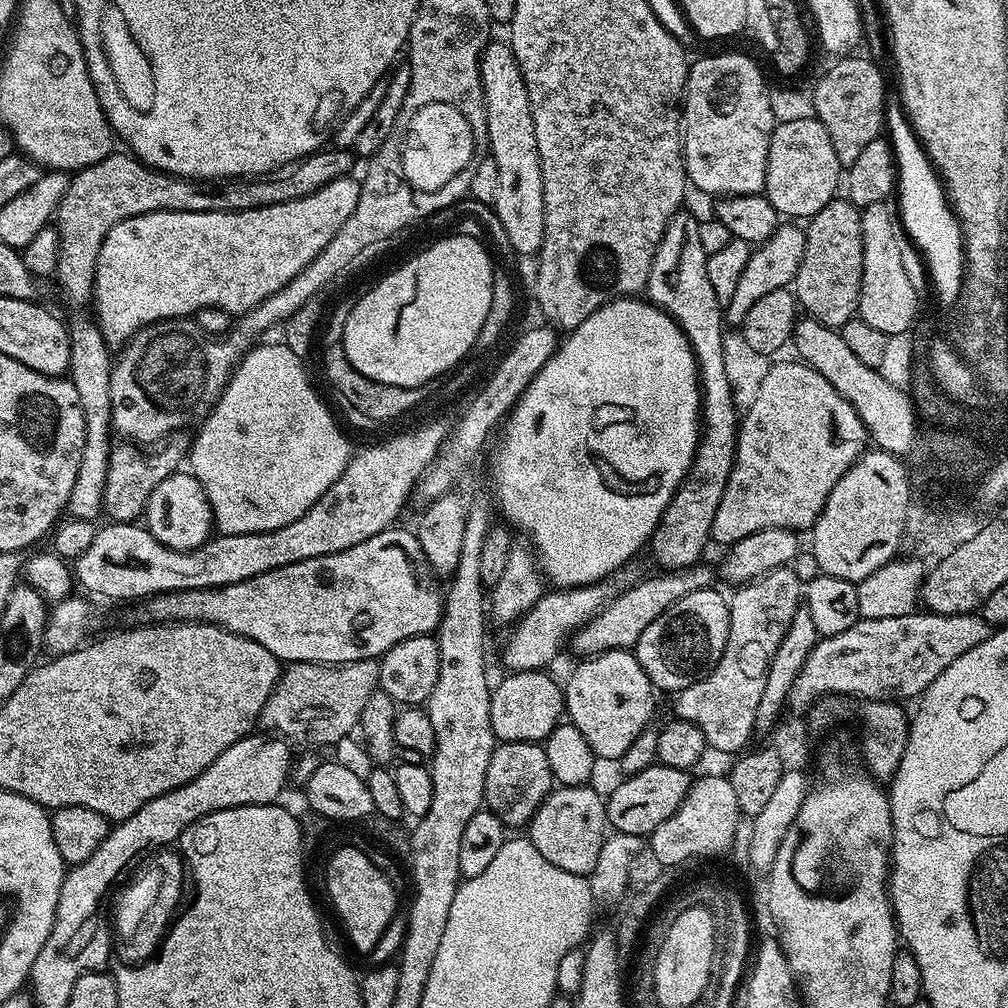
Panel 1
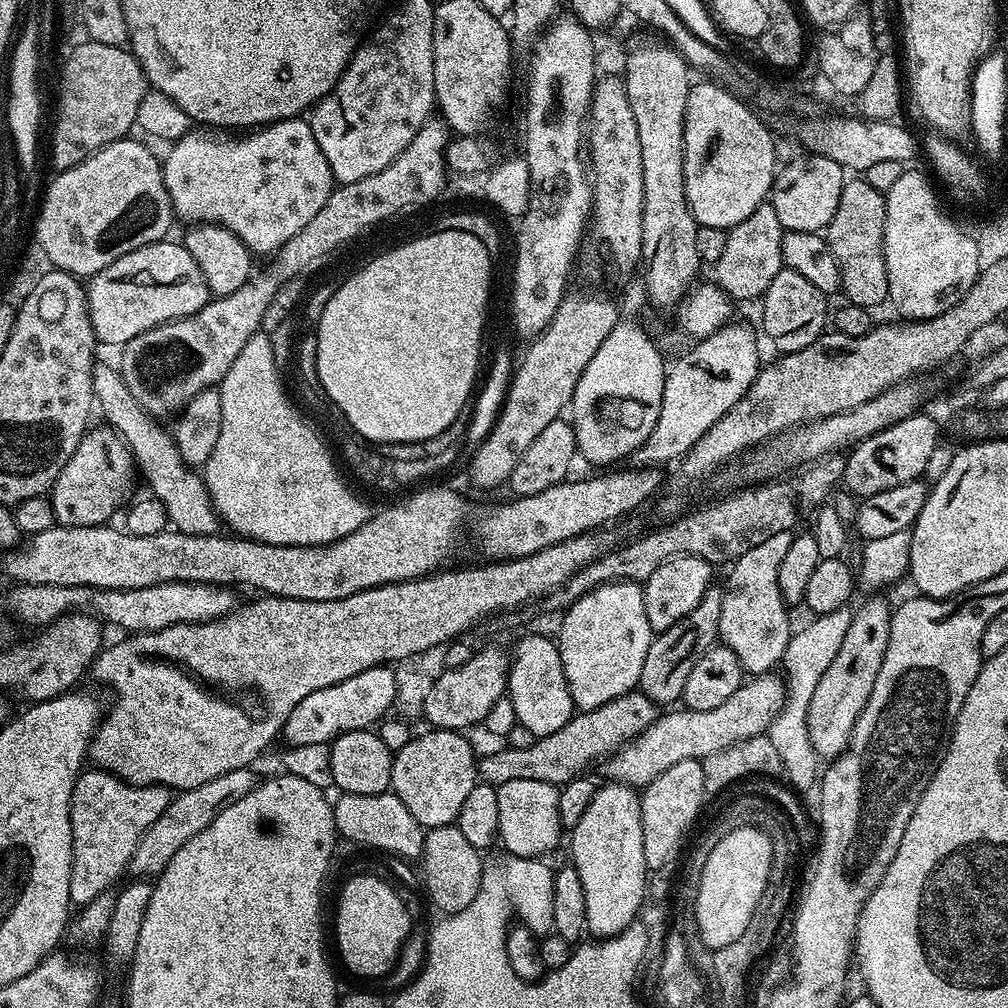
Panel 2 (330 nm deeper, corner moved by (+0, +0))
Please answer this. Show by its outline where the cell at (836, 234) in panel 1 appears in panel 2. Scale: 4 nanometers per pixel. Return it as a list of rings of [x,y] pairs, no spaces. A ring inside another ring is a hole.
[[[848,178],[844,181],[842,198],[838,198],[838,210],[834,210],[834,218],[830,218],[826,229],[826,239],[830,246],[830,254],[834,254],[834,262],[840,267],[840,292],[843,299],[850,304],[857,304],[869,310],[876,310],[880,303],[888,300],[888,275],[884,261],[884,227],[886,226],[885,193],[874,190],[870,182],[862,178]]]

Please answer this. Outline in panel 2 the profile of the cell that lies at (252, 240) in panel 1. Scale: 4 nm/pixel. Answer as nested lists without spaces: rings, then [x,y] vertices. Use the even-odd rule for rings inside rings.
[[[304,118],[279,120],[273,124],[265,124],[259,130],[252,130],[247,134],[237,135],[240,136],[237,140],[223,140],[220,136],[223,135],[213,134],[208,130],[188,131],[184,137],[175,141],[169,147],[172,149],[169,150],[168,157],[163,157],[164,181],[166,182],[166,190],[170,194],[170,202],[172,203],[175,219],[177,221],[188,220],[187,223],[189,225],[201,222],[221,224],[226,230],[234,233],[254,254],[260,254],[260,252],[275,254],[280,251],[282,245],[290,242],[290,238],[294,238],[294,234],[298,234],[298,230],[302,230],[302,226],[306,226],[306,222],[310,222],[310,218],[314,218],[314,214],[318,214],[318,210],[322,210],[323,204],[326,203],[326,198],[330,198],[334,187],[330,162],[326,162],[326,154],[322,154],[322,146],[318,146],[318,138],[314,138],[314,130],[311,123]]]

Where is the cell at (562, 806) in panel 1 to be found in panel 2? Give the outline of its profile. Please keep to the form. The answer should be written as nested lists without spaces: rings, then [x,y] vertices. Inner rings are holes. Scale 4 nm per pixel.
[[[517,778],[496,788],[498,794],[498,826],[500,827],[499,843],[504,843],[503,851],[513,856],[544,858],[560,840],[562,825],[558,814],[560,788],[550,782],[534,782],[530,778]]]

